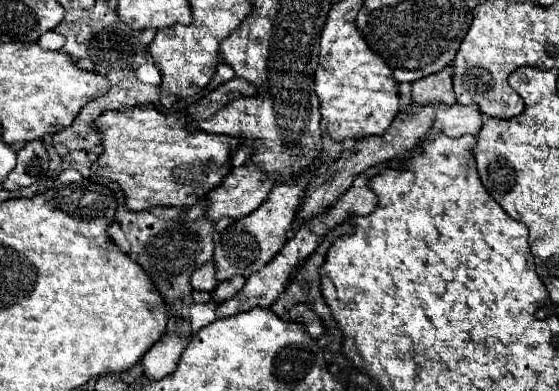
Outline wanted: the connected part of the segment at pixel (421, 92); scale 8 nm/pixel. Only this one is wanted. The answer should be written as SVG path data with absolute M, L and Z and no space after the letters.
M452 65L412 83L412 101L416 105L456 103L454 83L452 83Z

